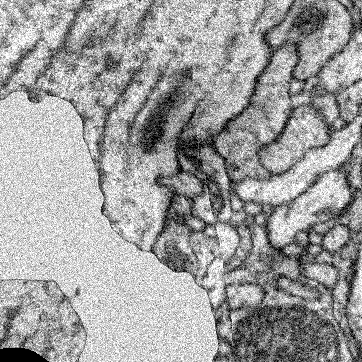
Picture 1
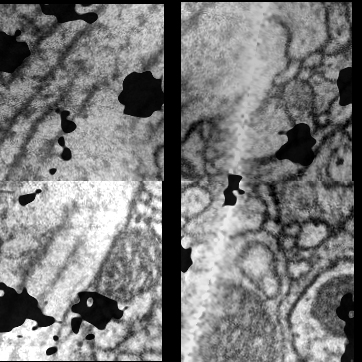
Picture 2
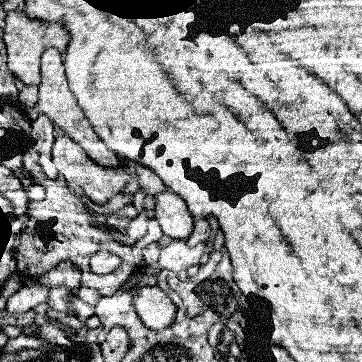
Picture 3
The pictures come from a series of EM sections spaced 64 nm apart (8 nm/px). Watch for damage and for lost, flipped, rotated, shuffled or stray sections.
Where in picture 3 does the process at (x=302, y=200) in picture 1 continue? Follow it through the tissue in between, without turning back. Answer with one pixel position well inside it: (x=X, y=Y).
(x=158, y=312)

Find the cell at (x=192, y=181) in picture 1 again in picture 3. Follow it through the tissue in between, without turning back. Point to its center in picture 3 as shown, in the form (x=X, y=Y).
(x=202, y=231)

